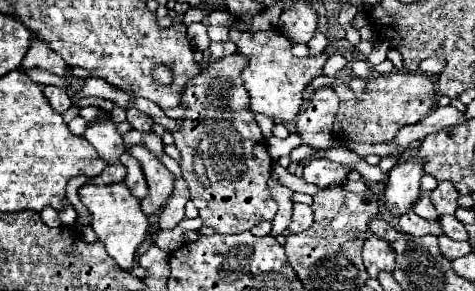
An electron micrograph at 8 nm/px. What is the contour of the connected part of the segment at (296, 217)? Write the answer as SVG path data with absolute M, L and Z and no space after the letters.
M295 203L293 205L293 217L291 217L291 223L289 223L289 231L291 233L301 233L311 223L313 223L313 211L311 211L311 207L303 205L303 203Z

